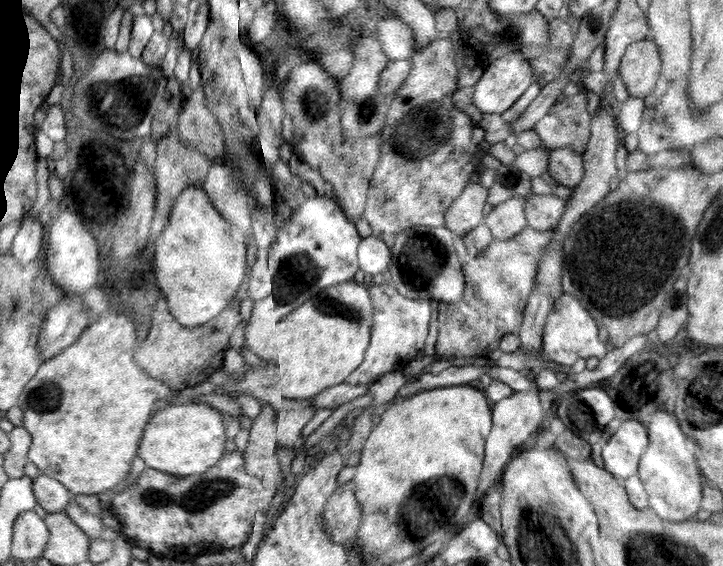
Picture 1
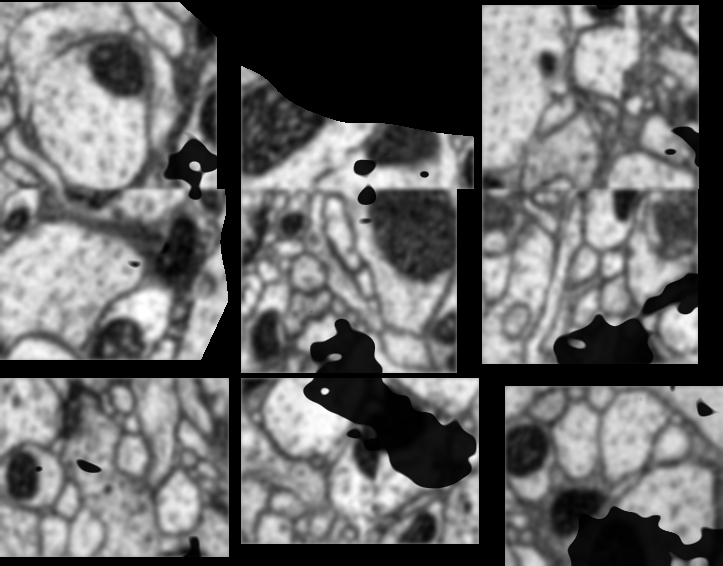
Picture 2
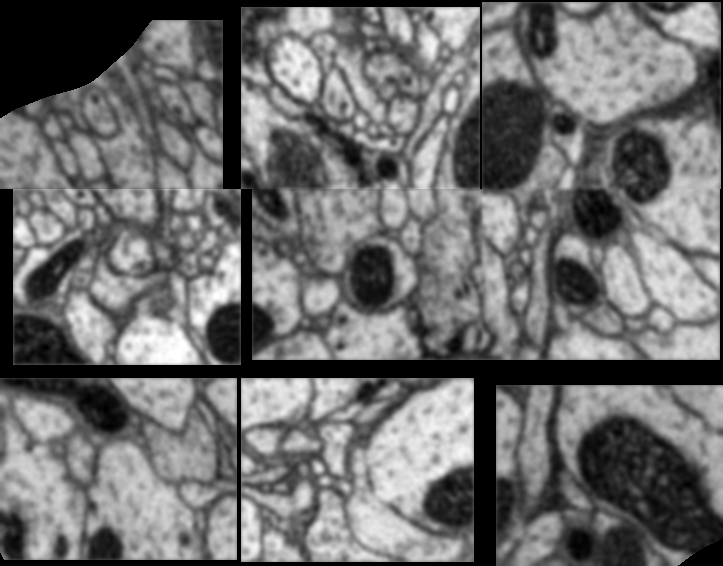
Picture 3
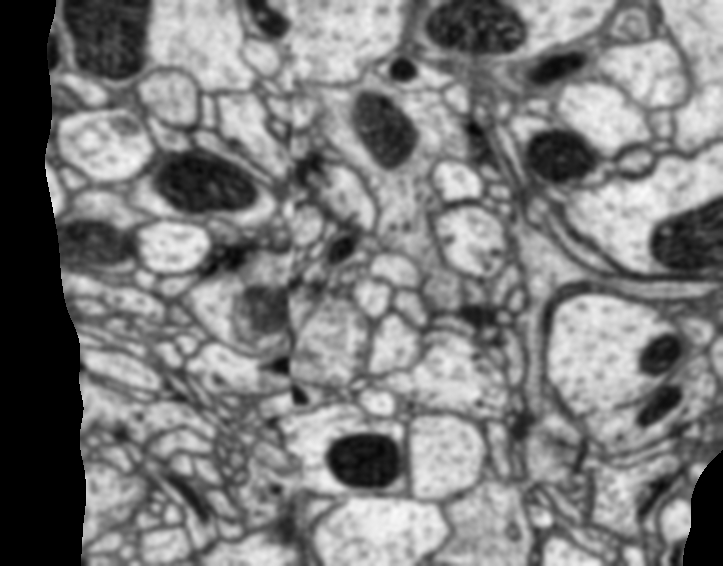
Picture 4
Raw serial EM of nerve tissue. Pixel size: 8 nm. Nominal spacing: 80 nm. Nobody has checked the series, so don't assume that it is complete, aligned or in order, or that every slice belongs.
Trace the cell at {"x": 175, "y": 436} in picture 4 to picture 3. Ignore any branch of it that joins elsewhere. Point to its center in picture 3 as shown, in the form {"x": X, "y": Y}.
{"x": 83, "y": 146}

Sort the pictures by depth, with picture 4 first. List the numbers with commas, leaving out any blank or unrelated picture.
4, 2, 3, 1

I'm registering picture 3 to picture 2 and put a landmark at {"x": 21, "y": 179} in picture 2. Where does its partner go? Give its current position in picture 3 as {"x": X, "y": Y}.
{"x": 360, "y": 401}

